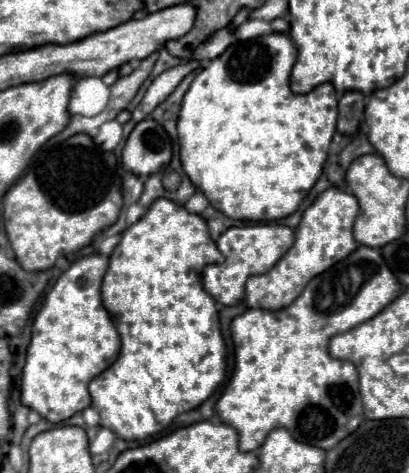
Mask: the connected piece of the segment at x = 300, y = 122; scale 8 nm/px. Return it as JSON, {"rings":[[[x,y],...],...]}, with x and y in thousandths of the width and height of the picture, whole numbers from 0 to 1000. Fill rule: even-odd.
{"rings":[[[665,70],[665,74],[645,74],[631,78],[621,87],[597,87],[597,91],[572,91],[562,95],[538,121],[518,125],[513,137],[504,146],[494,146],[479,167],[469,171],[460,197],[450,201],[445,214],[445,230],[440,230],[440,247],[435,247],[435,285],[440,285],[440,336],[445,336],[445,353],[455,362],[455,370],[465,374],[465,383],[504,412],[504,421],[513,425],[513,433],[533,446],[543,446],[553,459],[562,463],[582,463],[582,467],[675,467],[675,463],[694,463],[704,455],[714,455],[733,425],[753,412],[753,391],[768,391],[787,366],[797,328],[802,328],[802,311],[812,298],[812,285],[822,277],[822,247],[826,247],[826,209],[822,209],[822,192],[812,184],[812,175],[792,175],[778,180],[768,192],[748,197],[748,201],[724,201],[709,192],[709,150],[724,133],[724,99],[714,91],[714,82],[694,70]]]}

